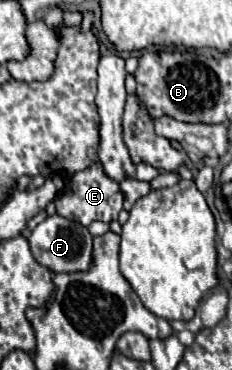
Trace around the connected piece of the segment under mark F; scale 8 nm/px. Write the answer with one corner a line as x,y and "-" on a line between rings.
59,214
47,216
41,224
37,224
35,230
27,236
31,252
35,260
49,268
51,272
75,272
75,270
87,270
91,266
91,250
93,250
93,236
89,230
69,218
63,218

